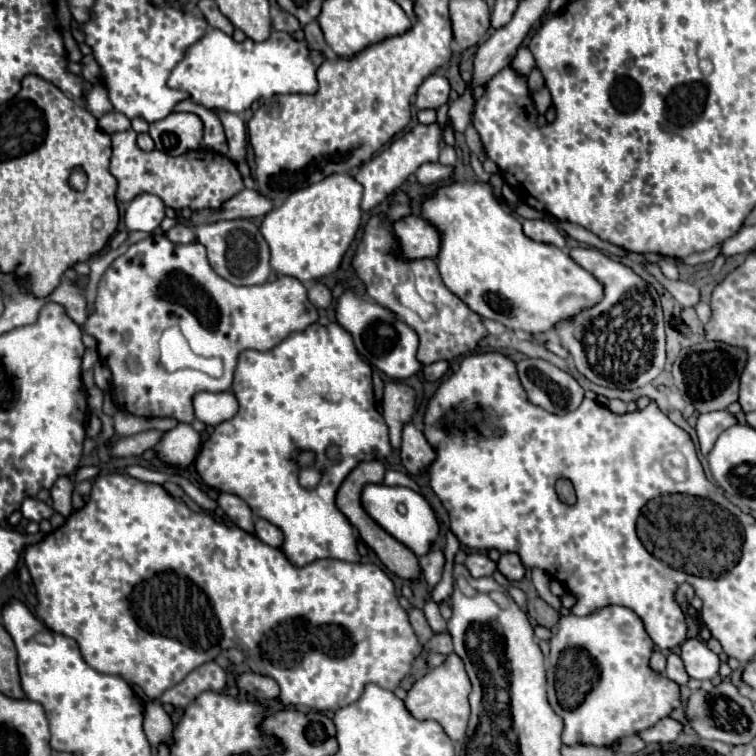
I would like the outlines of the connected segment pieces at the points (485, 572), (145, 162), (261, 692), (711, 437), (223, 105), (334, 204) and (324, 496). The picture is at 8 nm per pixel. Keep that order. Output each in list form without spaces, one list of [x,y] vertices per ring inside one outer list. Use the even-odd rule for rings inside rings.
[[[473,552],[467,556],[465,566],[469,568],[469,572],[479,578],[479,576],[491,576],[497,570],[497,562],[493,562],[487,554],[481,552]]]
[[[135,130],[115,132],[111,136],[113,140],[111,174],[117,178],[119,184],[117,200],[121,202],[129,202],[137,194],[149,192],[159,196],[165,202],[165,206],[173,208],[175,212],[181,212],[183,208],[219,210],[229,198],[233,198],[245,188],[235,162],[223,154],[217,154],[213,150],[193,150],[181,156],[169,156],[159,150],[145,152],[137,146],[135,138],[137,138]]]
[[[247,672],[247,674],[241,674],[237,678],[237,686],[255,696],[257,700],[273,700],[279,696],[279,686],[277,682],[273,682],[273,678],[269,676],[261,676],[261,674],[255,674],[255,672]]]
[[[709,412],[709,414],[701,414],[695,426],[697,432],[697,440],[699,440],[699,450],[703,456],[709,454],[709,450],[713,448],[717,436],[727,430],[729,426],[733,426],[737,422],[735,416],[731,416],[729,412]]]
[[[211,30],[185,52],[185,58],[171,72],[167,86],[187,92],[189,100],[207,110],[243,112],[255,100],[273,94],[313,94],[317,90],[315,70],[321,62],[323,56],[311,52],[305,42],[297,42],[285,32],[273,30],[265,42],[253,42],[249,38],[235,42],[225,32]]]
[[[333,174],[293,192],[279,208],[273,208],[261,224],[261,234],[269,244],[273,272],[277,276],[293,276],[303,284],[335,272],[361,224],[361,194],[361,184],[351,176]]]
[[[337,322],[327,326],[311,324],[271,350],[241,352],[233,394],[239,402],[239,412],[231,420],[217,424],[215,432],[199,450],[195,466],[203,482],[221,492],[241,496],[257,518],[265,518],[279,526],[285,534],[281,550],[295,566],[307,566],[321,558],[359,562],[353,526],[337,510],[335,494],[353,466],[363,460],[385,460],[391,454],[391,446],[389,430],[385,430],[385,420],[375,406],[371,366],[357,354],[351,334]],[[331,444],[341,448],[341,462],[331,462],[325,456],[325,450]],[[299,450],[313,450],[317,454],[317,468],[323,470],[319,486],[311,492],[303,490],[299,482],[293,480],[293,452]]]

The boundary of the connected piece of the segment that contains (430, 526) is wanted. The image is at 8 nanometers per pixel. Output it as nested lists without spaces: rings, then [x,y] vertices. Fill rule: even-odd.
[[[369,484],[363,490],[361,496],[361,504],[367,510],[367,514],[385,530],[389,532],[395,540],[399,540],[401,544],[405,544],[407,548],[411,548],[417,556],[423,556],[429,552],[433,540],[437,540],[439,536],[439,522],[435,518],[433,508],[429,506],[429,502],[413,492],[411,488],[405,486],[385,486],[385,484]],[[397,504],[405,504],[407,512],[399,514],[397,512]]]

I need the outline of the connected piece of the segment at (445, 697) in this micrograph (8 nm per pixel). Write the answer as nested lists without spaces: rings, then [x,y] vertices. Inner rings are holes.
[[[449,654],[447,660],[433,668],[429,674],[425,674],[423,678],[419,678],[413,688],[407,692],[405,698],[405,706],[411,712],[413,718],[417,720],[435,720],[441,724],[443,732],[451,738],[451,740],[461,740],[465,736],[467,730],[467,718],[469,718],[469,696],[471,692],[471,682],[465,674],[463,662],[457,654]]]

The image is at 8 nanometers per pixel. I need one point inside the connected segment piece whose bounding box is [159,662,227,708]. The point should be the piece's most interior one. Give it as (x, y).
(210, 676)

